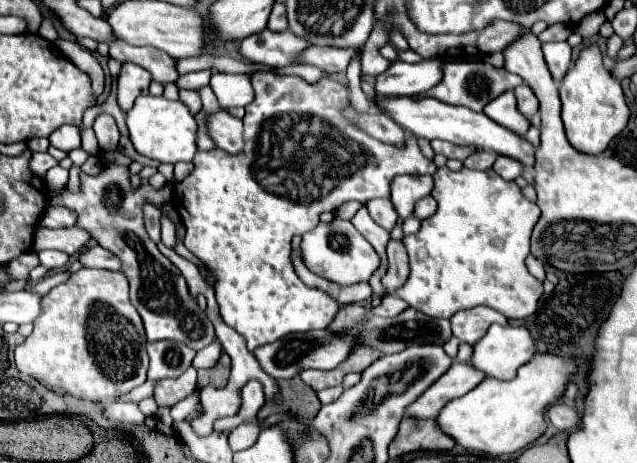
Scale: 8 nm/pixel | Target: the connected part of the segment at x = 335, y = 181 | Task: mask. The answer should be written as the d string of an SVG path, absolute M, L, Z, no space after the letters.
M261 71L251 77L251 83L255 99L245 107L242 119L245 151L236 155L219 148L197 151L193 157L195 171L175 185L173 201L185 225L185 247L209 265L217 277L215 297L221 317L245 337L247 347L253 351L287 333L325 329L339 311L339 303L331 295L299 279L291 261L291 239L313 229L323 211L335 211L341 203L353 199L367 203L377 197L387 197L393 177L403 173L433 175L437 167L421 155L411 135L407 135L407 147L397 149L357 131L357 127L341 115L349 105L347 87L329 75L317 83L307 83L303 77Z

